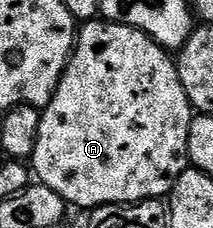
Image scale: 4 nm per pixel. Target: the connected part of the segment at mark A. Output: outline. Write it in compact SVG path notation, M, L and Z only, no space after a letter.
M106 18L88 20L78 29L75 38L75 49L71 52L71 61L59 80L53 98L42 109L39 118L39 137L29 161L30 171L38 183L49 186L49 190L61 194L61 198L72 209L87 208L94 210L106 204L140 204L143 200L158 200L170 197L175 188L177 178L189 167L187 151L189 150L189 126L193 109L185 94L185 86L181 86L179 69L172 53L162 48L155 40L151 40L139 28L130 28L128 24L113 24Z

